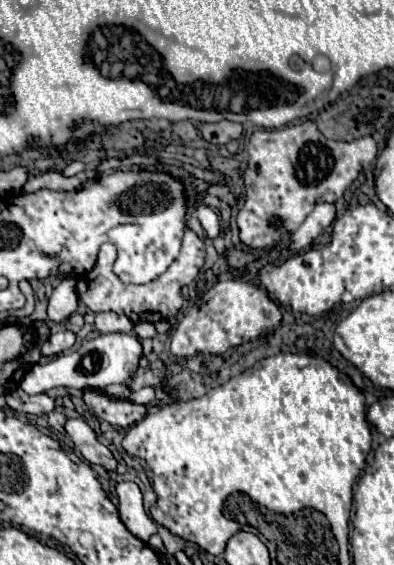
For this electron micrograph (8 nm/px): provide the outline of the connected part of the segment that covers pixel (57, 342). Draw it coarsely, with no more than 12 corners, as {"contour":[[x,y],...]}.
{"contour":[[58,331],[42,345],[44,357],[68,351],[76,341],[72,331]]}

